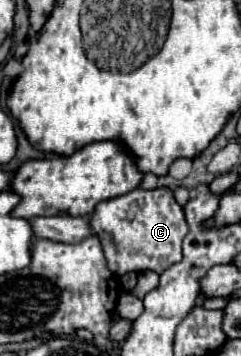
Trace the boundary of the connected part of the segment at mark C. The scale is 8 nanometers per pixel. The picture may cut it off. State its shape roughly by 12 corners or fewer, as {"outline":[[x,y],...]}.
{"outline":[[168,188],[100,202],[90,228],[114,274],[182,260],[184,210]]}

